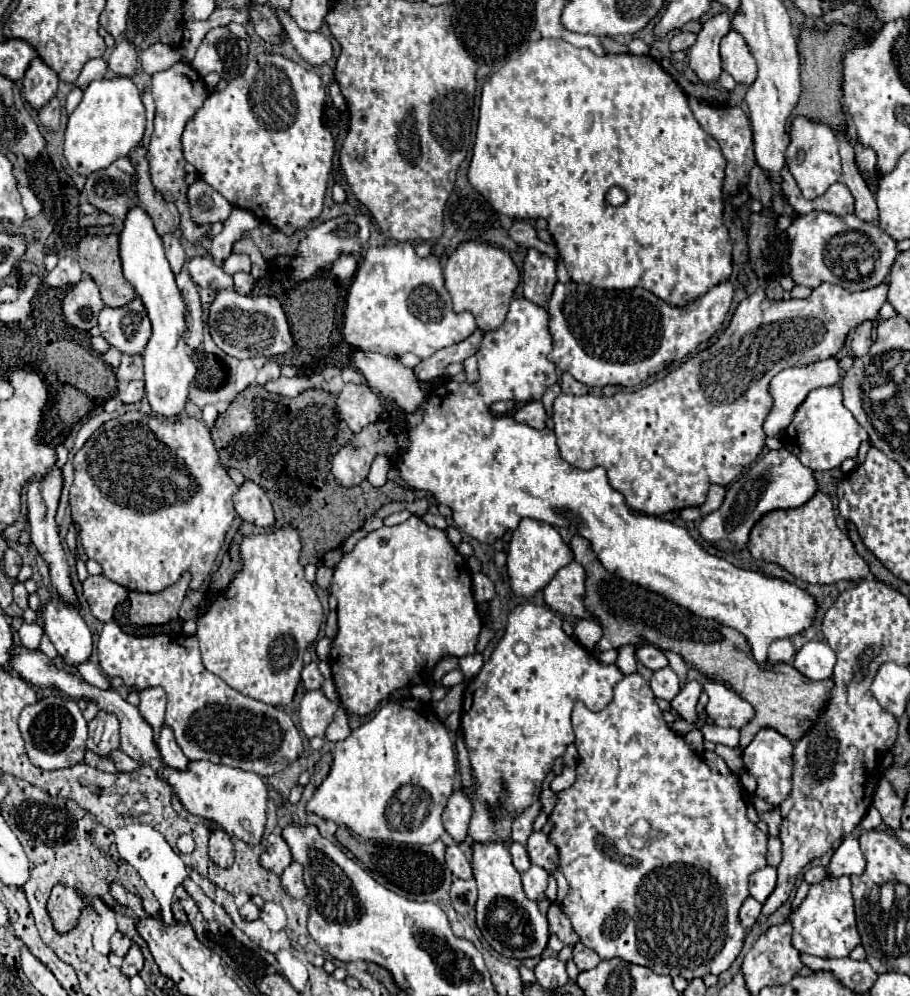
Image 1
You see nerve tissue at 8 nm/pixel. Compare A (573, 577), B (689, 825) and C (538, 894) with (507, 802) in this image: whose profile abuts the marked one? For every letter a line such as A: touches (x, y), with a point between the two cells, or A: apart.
A: touches (554, 611)
B: touches (589, 709)
C: apart

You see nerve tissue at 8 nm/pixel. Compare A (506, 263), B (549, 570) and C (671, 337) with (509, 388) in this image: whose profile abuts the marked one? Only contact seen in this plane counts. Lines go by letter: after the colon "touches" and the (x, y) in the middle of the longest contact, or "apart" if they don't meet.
A: touches (504, 318)
B: touches (534, 519)
C: touches (551, 342)

